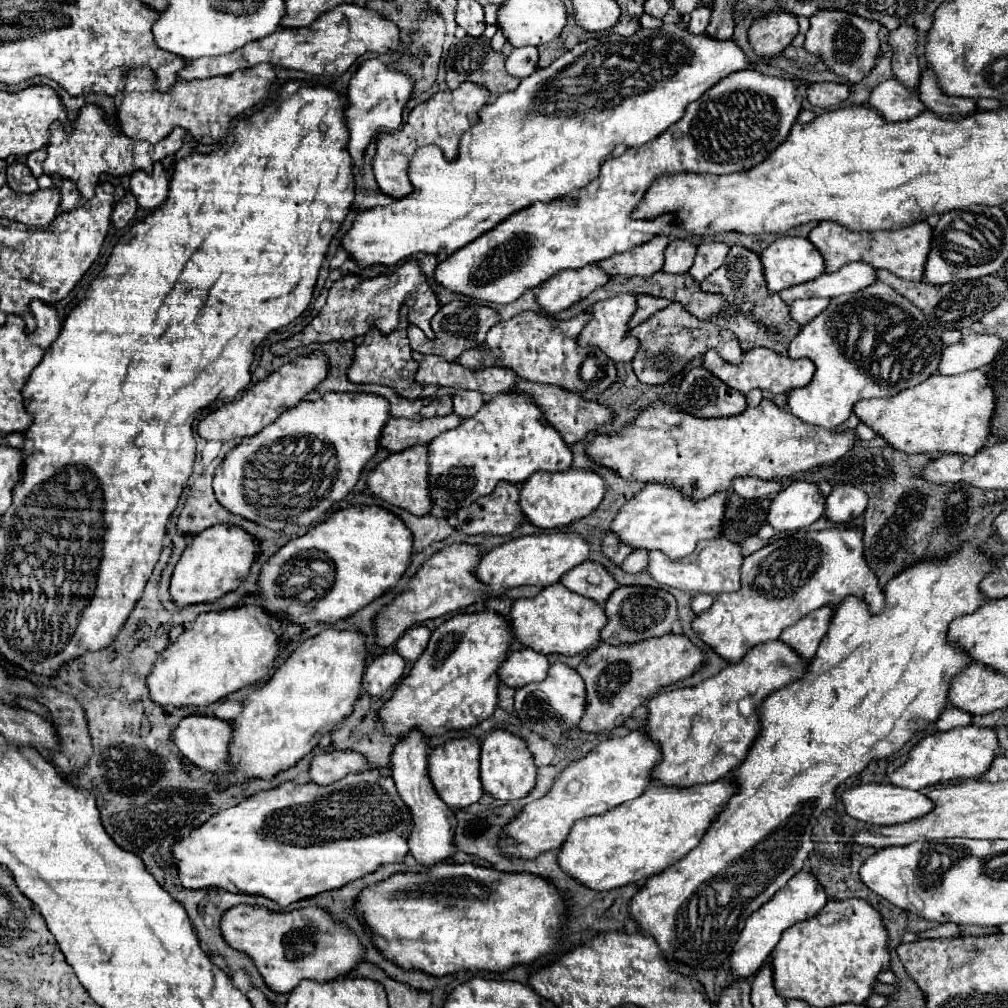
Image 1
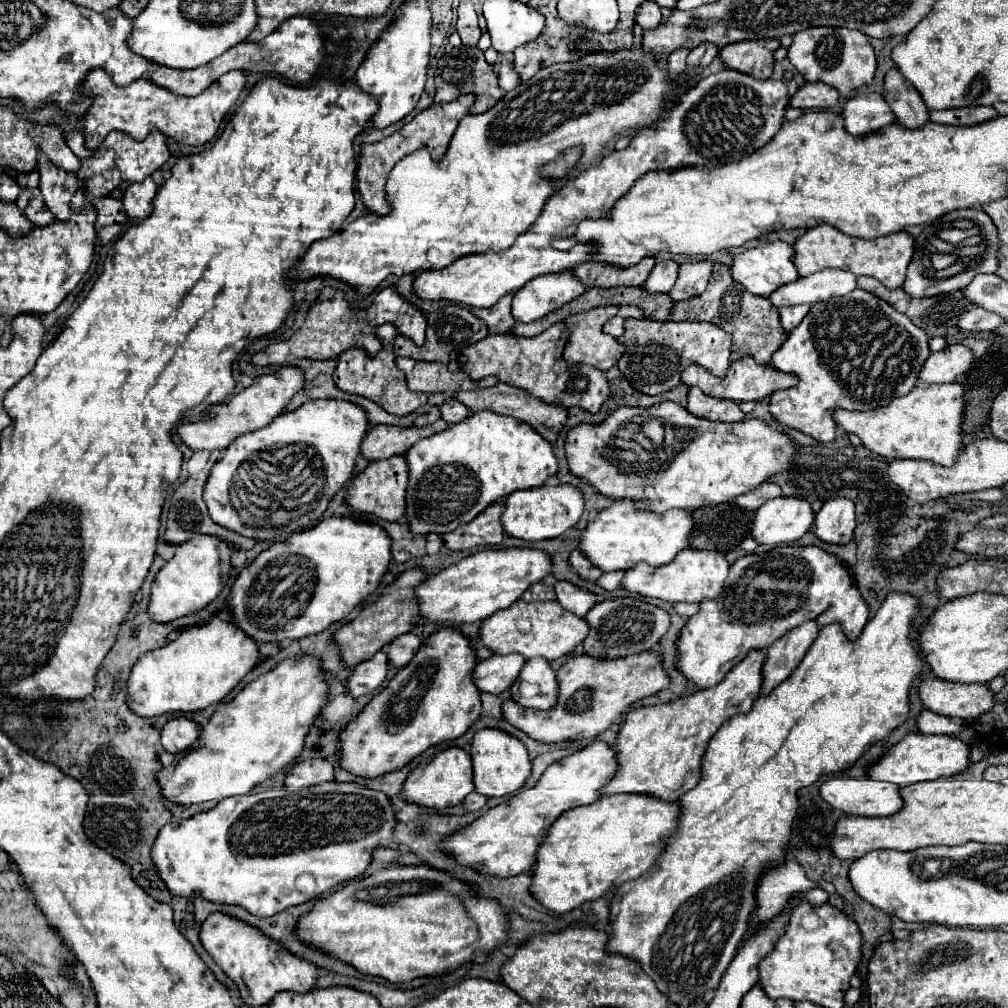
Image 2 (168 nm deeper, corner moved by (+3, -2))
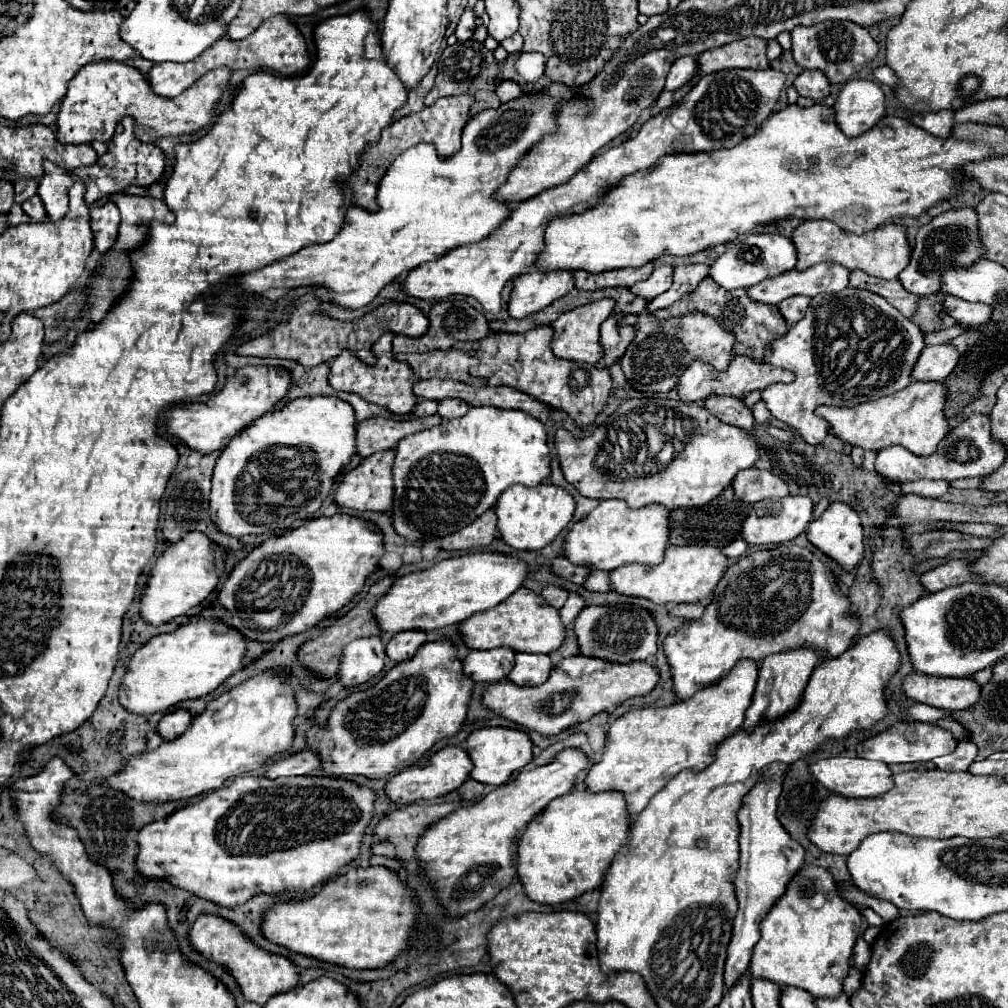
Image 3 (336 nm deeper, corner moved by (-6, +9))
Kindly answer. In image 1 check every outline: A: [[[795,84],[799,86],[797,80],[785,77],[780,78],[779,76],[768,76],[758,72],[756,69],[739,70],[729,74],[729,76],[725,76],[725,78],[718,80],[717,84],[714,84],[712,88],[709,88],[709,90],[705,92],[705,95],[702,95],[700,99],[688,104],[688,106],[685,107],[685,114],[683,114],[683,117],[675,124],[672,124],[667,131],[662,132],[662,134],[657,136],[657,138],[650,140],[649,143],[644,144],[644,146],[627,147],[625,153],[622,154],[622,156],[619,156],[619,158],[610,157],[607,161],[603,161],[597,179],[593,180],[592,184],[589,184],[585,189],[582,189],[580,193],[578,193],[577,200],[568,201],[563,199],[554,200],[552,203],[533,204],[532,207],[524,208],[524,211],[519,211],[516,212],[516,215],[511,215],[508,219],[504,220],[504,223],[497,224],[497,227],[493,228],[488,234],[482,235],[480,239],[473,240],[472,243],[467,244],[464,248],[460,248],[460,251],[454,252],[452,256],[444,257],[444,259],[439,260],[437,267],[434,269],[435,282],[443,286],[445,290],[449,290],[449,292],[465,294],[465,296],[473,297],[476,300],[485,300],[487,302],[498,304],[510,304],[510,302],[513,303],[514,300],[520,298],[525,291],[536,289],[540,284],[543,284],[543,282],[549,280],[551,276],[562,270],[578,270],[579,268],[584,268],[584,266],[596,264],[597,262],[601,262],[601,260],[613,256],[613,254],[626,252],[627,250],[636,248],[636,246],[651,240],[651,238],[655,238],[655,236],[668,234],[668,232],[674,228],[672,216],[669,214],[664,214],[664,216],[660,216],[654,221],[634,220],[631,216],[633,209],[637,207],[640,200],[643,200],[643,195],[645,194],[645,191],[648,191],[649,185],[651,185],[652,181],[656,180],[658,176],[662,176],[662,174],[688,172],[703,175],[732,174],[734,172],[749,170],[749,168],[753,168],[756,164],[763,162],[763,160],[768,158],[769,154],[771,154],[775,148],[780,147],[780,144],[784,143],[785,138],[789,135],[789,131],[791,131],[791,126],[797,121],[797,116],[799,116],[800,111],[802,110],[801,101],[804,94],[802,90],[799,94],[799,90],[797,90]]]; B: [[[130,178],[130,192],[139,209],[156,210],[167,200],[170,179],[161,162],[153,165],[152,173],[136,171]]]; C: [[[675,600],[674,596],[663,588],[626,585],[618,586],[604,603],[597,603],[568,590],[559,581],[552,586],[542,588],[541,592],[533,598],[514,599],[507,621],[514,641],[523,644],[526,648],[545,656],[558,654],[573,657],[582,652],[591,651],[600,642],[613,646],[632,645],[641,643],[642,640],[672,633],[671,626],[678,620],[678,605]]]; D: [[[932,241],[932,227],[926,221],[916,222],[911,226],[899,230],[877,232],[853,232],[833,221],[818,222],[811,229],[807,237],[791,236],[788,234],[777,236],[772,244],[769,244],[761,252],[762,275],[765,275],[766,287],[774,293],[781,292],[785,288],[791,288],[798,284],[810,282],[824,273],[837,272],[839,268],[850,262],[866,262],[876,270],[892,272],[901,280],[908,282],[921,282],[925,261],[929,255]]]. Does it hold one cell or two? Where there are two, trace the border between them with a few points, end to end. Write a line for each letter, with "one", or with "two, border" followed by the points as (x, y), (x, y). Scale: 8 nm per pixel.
A: one
B: one
C: two, border (604, 603), (602, 609), (605, 615), (605, 622), (599, 631), (599, 639), (601, 641)
D: two, border (807, 237), (820, 253), (825, 272)

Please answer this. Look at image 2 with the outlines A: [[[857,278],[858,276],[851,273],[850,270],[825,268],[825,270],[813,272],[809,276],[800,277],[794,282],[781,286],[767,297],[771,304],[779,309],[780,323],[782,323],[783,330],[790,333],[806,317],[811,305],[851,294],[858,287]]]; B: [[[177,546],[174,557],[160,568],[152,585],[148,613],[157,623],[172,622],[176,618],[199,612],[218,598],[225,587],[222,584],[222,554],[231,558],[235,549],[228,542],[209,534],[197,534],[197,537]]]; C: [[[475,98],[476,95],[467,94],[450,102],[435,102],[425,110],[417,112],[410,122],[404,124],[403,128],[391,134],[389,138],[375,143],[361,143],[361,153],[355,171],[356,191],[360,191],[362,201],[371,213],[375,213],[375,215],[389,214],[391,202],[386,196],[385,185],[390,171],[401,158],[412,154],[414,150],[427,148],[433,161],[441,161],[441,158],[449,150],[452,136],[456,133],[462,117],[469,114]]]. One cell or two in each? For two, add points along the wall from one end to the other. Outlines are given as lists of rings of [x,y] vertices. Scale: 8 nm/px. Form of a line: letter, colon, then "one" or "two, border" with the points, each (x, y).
A: two, border (810, 305), (800, 303), (779, 309)
B: one
C: one

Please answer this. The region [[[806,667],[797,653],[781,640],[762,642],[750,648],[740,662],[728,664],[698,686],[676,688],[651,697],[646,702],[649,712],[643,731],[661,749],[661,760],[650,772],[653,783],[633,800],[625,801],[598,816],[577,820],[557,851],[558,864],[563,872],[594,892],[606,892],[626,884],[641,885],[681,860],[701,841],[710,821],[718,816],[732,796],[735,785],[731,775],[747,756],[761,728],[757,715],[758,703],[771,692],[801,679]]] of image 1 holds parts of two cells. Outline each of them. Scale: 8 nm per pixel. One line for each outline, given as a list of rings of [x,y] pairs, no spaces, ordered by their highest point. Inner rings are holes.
[[[781,640],[762,642],[750,648],[740,662],[728,664],[698,686],[651,697],[646,702],[649,712],[643,731],[661,749],[661,760],[650,772],[652,782],[687,789],[731,776],[759,735],[758,703],[771,692],[801,679],[806,667]]]
[[[731,776],[687,789],[653,782],[641,796],[598,816],[577,820],[557,851],[559,867],[571,879],[594,892],[611,891],[626,884],[641,885],[681,860],[701,841],[705,829],[725,808],[734,788]]]

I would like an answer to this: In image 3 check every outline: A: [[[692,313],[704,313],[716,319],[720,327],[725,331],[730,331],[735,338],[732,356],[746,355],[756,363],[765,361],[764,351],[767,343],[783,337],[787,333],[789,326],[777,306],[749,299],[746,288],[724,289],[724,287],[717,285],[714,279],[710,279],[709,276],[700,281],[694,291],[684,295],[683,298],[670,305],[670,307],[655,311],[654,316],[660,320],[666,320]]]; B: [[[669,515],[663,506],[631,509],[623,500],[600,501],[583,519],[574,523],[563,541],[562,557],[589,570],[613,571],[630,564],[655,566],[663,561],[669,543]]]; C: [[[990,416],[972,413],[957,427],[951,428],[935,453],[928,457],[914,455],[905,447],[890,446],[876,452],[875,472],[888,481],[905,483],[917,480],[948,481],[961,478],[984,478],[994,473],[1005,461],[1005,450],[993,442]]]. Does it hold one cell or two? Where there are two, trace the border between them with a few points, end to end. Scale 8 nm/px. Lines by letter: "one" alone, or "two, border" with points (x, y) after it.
A: one
B: one
C: one

